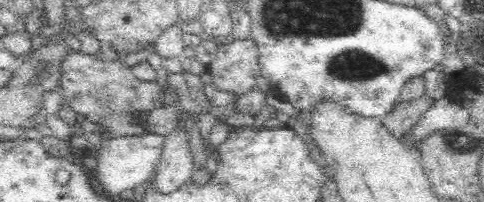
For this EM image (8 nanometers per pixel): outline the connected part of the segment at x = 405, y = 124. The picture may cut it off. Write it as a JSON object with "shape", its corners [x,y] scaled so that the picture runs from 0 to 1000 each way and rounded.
{"shape":[[[878,470],[862,490],[820,505],[814,535],[787,589],[787,614],[802,644],[804,668],[824,693],[853,634],[893,500]]]}

